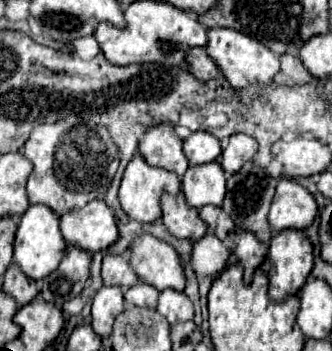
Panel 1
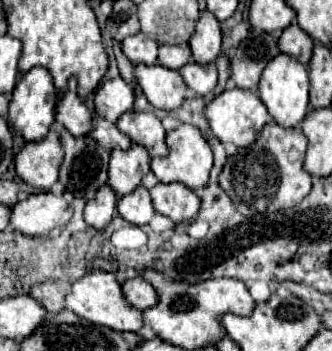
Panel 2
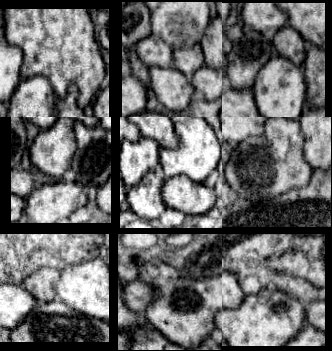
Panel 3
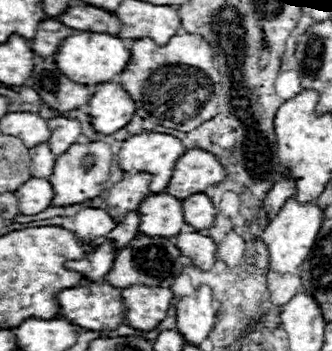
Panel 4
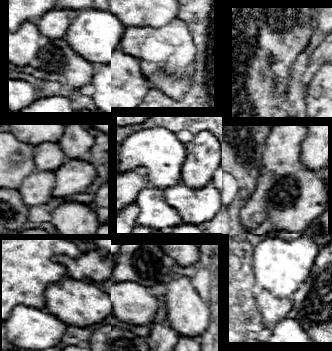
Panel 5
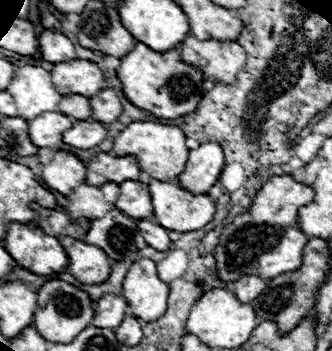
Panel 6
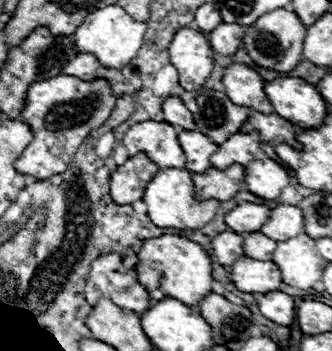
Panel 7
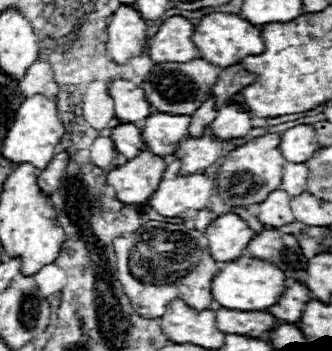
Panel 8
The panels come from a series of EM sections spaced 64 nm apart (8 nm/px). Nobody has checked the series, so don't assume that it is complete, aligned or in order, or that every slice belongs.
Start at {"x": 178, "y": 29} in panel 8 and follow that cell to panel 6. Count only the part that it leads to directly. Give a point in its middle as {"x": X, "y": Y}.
{"x": 88, "y": 263}

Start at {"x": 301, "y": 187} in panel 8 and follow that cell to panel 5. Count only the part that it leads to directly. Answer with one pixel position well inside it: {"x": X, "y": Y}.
{"x": 48, "y": 155}

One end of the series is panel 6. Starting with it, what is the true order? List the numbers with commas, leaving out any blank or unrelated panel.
6, 7, 5, 3, 2, 1, 4, 8

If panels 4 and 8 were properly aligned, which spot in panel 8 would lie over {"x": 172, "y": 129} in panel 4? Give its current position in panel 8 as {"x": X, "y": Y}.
{"x": 164, "y": 223}

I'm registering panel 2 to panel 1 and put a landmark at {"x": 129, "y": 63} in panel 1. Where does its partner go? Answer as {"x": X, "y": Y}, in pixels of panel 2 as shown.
{"x": 219, "y": 281}

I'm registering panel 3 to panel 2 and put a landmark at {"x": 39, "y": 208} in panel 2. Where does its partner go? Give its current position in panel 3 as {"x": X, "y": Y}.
{"x": 49, "y": 197}

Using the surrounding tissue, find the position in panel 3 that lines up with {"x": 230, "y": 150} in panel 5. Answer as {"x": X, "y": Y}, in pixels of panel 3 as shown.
{"x": 215, "y": 239}

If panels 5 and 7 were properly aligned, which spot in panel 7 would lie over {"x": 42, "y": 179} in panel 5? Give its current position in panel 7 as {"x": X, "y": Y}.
{"x": 275, "y": 228}

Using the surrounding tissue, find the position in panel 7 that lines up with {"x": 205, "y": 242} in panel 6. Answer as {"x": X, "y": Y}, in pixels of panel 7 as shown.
{"x": 127, "y": 108}

